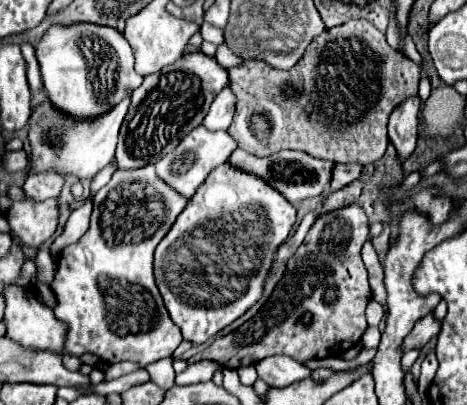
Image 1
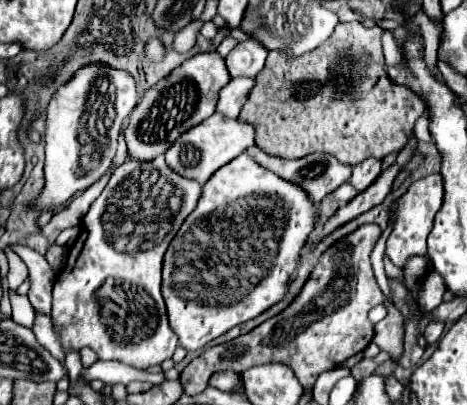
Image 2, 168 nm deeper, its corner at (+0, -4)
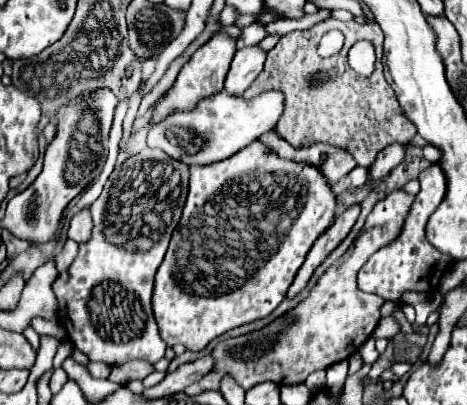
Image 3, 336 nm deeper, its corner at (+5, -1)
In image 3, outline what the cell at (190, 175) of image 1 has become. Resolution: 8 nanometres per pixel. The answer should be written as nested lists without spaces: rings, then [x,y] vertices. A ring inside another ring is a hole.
[[[224,91],[202,99],[198,109],[192,113],[174,113],[150,127],[148,145],[162,149],[172,159],[178,159],[186,165],[210,165],[222,159],[232,157],[252,141],[256,141],[262,133],[270,131],[284,109],[284,97],[278,91],[268,91],[252,101],[244,101],[242,97],[228,97]]]

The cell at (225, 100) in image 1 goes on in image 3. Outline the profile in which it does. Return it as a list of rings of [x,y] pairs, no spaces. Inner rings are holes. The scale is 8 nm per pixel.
[[[246,47],[246,49],[236,51],[230,71],[226,75],[224,91],[232,97],[242,97],[244,91],[260,75],[264,59],[266,59],[266,51],[262,51],[258,47]]]

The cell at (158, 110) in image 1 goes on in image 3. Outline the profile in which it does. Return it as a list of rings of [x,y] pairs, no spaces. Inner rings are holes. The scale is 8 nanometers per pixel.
[[[214,35],[208,43],[204,43],[182,67],[182,71],[178,73],[174,85],[160,97],[160,101],[156,103],[154,107],[154,113],[152,113],[152,119],[148,123],[148,129],[156,123],[160,123],[162,119],[166,119],[168,115],[176,113],[176,111],[192,111],[202,99],[206,97],[212,97],[216,93],[220,93],[224,89],[224,77],[230,69],[230,63],[232,63],[232,57],[236,53],[236,43],[234,39],[226,37],[226,35]]]

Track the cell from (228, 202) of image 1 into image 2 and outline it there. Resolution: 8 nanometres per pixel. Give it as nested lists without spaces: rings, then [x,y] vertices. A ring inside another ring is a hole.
[[[237,156],[219,168],[203,186],[197,208],[187,216],[177,236],[171,240],[163,262],[161,292],[171,330],[177,334],[179,344],[191,352],[201,350],[233,326],[257,318],[267,308],[281,302],[315,224],[315,206],[307,192],[259,166],[251,156]]]

